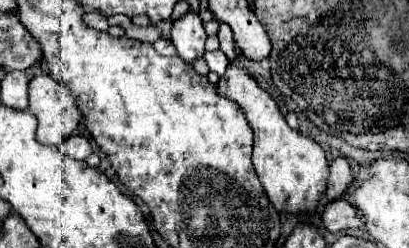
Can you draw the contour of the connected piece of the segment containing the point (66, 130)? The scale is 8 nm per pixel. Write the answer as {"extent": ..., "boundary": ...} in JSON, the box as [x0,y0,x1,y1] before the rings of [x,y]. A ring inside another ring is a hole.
{"extent":[28,75,80,147],"boundary":[[[38,75],[30,81],[30,85],[28,85],[28,109],[38,119],[36,139],[42,145],[60,147],[64,143],[64,139],[68,139],[80,123],[80,115],[78,115],[78,107],[74,107],[74,99],[70,99],[70,93],[62,87],[62,83],[58,83],[50,75]]]}

